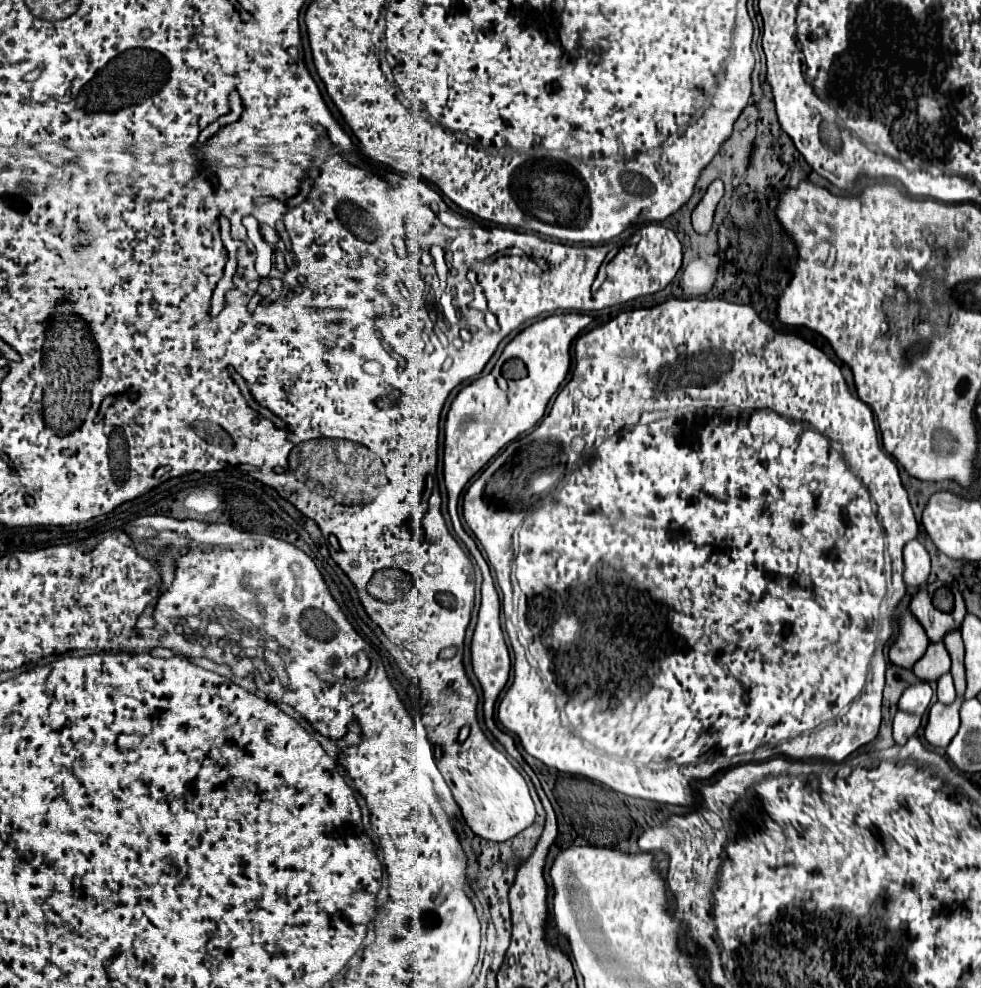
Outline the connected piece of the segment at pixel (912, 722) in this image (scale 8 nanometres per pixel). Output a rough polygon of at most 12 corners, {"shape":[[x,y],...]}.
{"shape":[[899,710],[893,720],[895,744],[915,734],[921,716]]}

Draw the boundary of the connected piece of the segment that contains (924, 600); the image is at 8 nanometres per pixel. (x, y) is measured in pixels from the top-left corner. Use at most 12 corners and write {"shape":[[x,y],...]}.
{"shape":[[929,586],[913,596],[909,610],[931,642],[961,626],[961,614],[941,612],[931,604]]}

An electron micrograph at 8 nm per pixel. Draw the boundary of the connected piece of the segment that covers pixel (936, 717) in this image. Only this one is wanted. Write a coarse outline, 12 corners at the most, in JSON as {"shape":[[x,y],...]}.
{"shape":[[963,698],[935,702],[925,726],[931,746],[945,748],[959,730]]}

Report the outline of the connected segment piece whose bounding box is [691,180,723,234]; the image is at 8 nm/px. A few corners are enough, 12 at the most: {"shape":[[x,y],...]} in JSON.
{"shape":[[713,180],[691,214],[693,230],[705,234],[723,196],[723,182]]}

